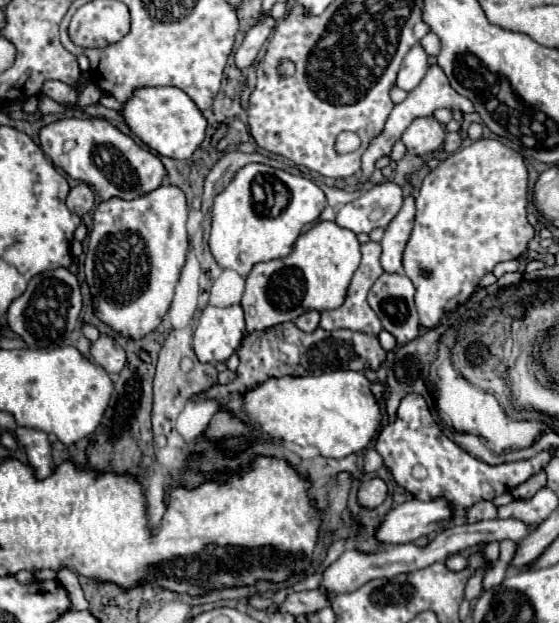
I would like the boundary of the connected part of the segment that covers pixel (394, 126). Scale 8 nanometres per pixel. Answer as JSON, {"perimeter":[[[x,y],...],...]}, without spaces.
{"perimeter":[[[431,64],[429,70],[427,70],[427,74],[425,74],[425,78],[421,80],[421,84],[419,84],[415,90],[411,90],[409,96],[407,96],[401,104],[397,104],[397,106],[393,108],[393,112],[389,114],[389,118],[387,118],[383,130],[381,130],[381,132],[379,132],[379,134],[369,142],[369,148],[363,152],[363,166],[361,166],[361,172],[363,172],[363,175],[360,178],[360,182],[364,183],[366,180],[371,178],[371,174],[375,172],[375,162],[377,162],[381,156],[389,156],[389,154],[391,154],[393,146],[401,140],[401,134],[405,132],[405,128],[411,124],[413,118],[433,114],[433,112],[439,110],[439,108],[461,110],[463,114],[471,114],[471,112],[475,112],[473,102],[467,100],[465,96],[457,94],[457,92],[451,88],[451,84],[449,84],[445,72],[441,70],[441,66],[439,66],[439,64]]]}

